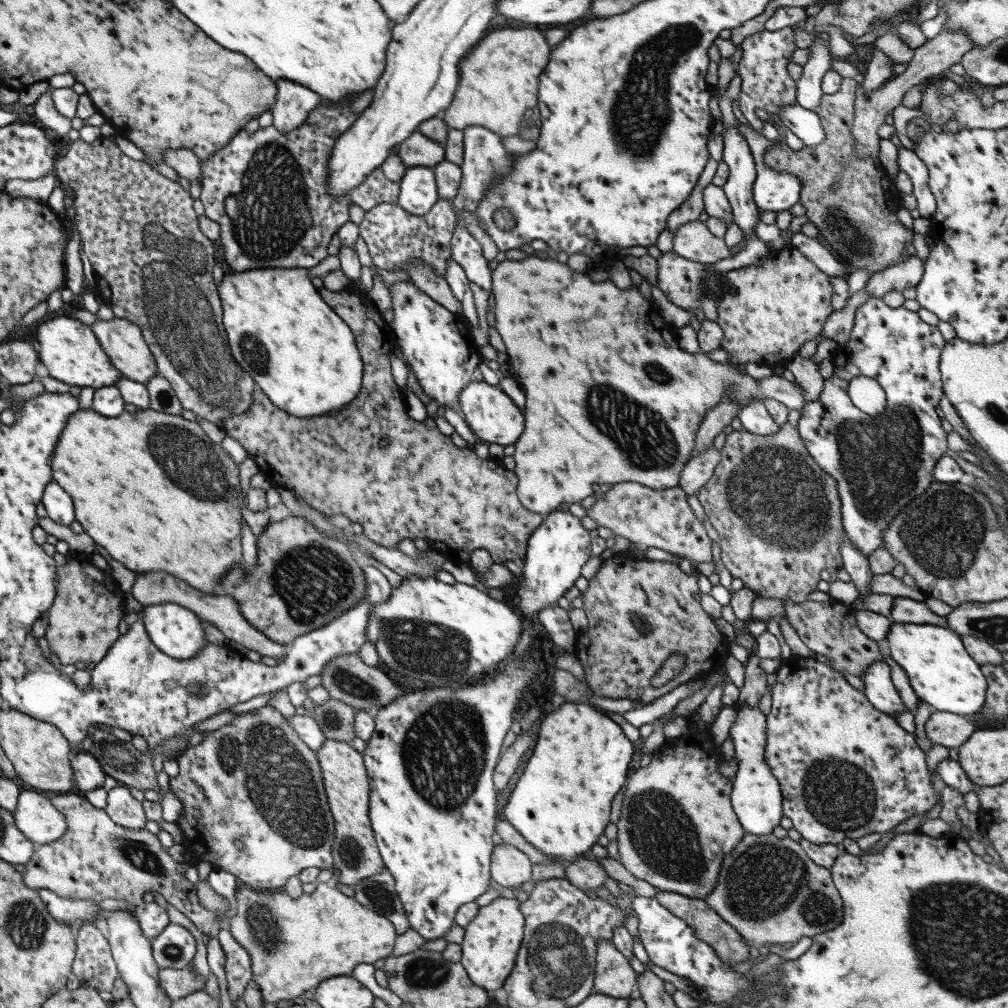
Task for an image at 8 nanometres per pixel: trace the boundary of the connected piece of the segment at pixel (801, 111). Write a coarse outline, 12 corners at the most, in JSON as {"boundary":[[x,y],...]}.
{"boundary":[[785,106],[779,120],[805,146],[823,142],[819,116],[801,106]]}

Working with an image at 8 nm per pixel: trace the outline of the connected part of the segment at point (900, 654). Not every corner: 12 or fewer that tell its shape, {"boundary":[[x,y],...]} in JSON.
{"boundary":[[891,624],[889,656],[915,696],[959,716],[983,710],[987,680],[959,634]]}

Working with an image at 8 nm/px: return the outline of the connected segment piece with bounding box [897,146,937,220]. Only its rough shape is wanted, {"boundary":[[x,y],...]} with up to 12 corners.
{"boundary":[[899,148],[897,164],[911,178],[919,218],[931,220],[937,200],[927,164]]}

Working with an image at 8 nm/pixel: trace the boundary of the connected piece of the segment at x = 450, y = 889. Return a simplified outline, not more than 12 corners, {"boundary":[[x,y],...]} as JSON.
{"boundary":[[535,670],[373,714],[369,822],[409,926],[491,886],[491,780]]}

